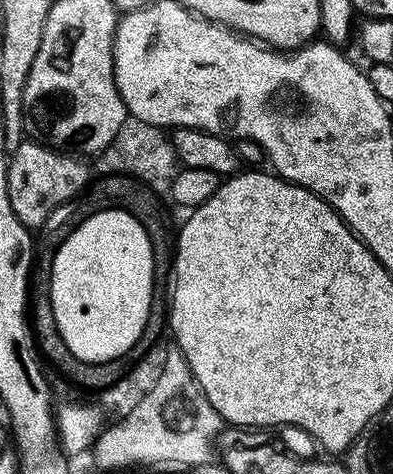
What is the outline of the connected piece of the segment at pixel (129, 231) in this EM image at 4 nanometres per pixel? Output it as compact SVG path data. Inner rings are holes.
M102 210L96 214L86 215L82 219L83 223L64 240L59 246L59 251L55 254L55 259L51 262L51 275L49 281L51 284L51 303L53 304L53 316L57 320L59 335L69 344L69 352L89 364L96 362L114 362L122 359L133 348L133 344L141 336L141 332L147 323L147 317L151 311L151 293L155 287L155 257L151 251L151 241L141 228L139 221L133 216L129 216L124 210Z

